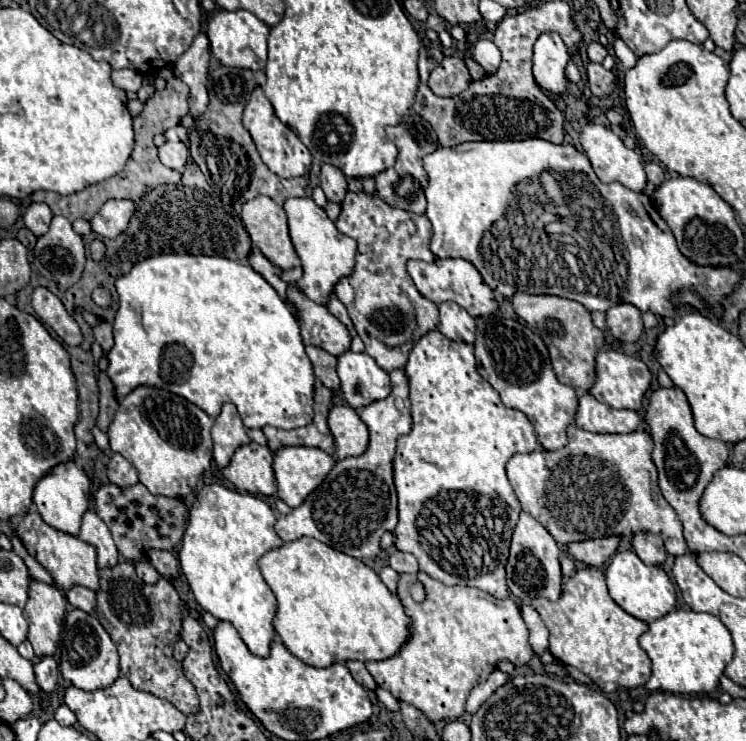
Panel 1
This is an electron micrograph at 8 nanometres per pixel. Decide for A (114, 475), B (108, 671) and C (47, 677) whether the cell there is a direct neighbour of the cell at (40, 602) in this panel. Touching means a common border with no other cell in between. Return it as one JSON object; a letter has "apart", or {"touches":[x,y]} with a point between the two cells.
{"A":"apart","B":{"touches":[61,633]},"C":{"touches":[43,657]}}

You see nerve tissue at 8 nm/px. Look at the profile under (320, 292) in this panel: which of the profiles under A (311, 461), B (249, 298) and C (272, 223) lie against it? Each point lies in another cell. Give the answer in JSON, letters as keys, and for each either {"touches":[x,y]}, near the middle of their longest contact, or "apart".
{"A":"apart","B":"apart","C":{"touches":[290,236]}}

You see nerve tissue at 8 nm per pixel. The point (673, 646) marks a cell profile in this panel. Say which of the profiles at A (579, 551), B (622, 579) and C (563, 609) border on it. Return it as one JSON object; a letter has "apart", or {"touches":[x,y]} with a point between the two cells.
{"A":"apart","B":{"touches":[661,617]},"C":{"touches":[646,655]}}

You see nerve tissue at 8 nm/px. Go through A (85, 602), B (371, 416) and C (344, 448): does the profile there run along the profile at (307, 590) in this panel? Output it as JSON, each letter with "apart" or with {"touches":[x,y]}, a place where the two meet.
{"A":"apart","B":{"touches":[327,545]},"C":"apart"}

